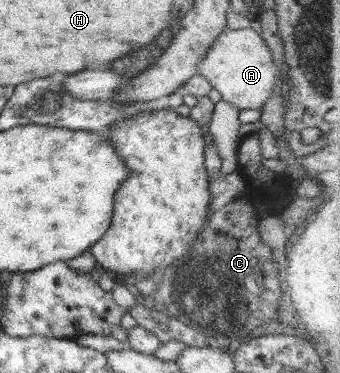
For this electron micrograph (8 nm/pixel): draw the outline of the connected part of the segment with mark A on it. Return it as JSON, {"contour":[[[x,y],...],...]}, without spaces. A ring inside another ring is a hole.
{"contour":[[[224,28],[216,39],[209,45],[206,53],[196,62],[195,68],[197,74],[204,77],[208,81],[212,89],[215,89],[220,95],[221,99],[227,101],[228,105],[236,106],[239,111],[241,109],[260,109],[266,99],[270,97],[276,85],[280,73],[278,68],[274,66],[270,50],[264,44],[262,38],[252,28],[242,28],[231,30]]]}

